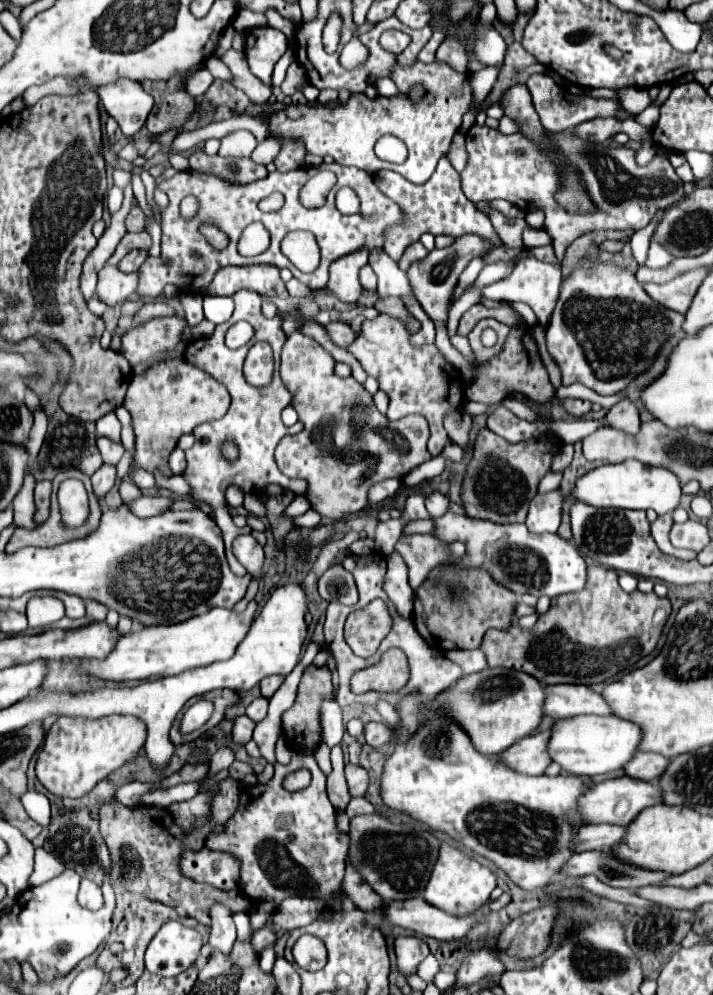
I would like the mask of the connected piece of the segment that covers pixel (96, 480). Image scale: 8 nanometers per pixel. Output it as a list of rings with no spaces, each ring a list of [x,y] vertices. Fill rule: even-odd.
[[[102,466],[98,468],[94,474],[92,474],[92,488],[94,488],[94,494],[98,500],[102,500],[108,490],[114,486],[114,480],[116,480],[116,468],[114,466]]]

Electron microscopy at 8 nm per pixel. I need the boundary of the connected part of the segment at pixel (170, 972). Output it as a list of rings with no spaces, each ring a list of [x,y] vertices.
[[[166,922],[146,950],[146,970],[158,976],[178,976],[196,962],[202,936],[180,922]]]

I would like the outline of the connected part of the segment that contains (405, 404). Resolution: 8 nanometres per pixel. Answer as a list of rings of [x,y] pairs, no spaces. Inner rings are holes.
[[[380,314],[374,320],[366,320],[362,324],[362,330],[358,338],[350,344],[348,352],[356,356],[356,360],[362,364],[362,368],[374,376],[380,384],[380,390],[384,390],[390,398],[388,406],[388,420],[400,420],[408,414],[420,414],[430,424],[430,454],[438,456],[444,442],[448,440],[448,434],[442,426],[442,420],[448,412],[458,410],[464,398],[462,390],[462,378],[460,374],[446,362],[446,358],[436,350],[436,346],[424,346],[414,348],[408,342],[410,334],[404,328],[404,324],[388,314]]]

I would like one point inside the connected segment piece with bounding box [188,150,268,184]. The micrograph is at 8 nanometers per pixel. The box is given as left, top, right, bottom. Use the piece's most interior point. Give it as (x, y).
(242, 170)

